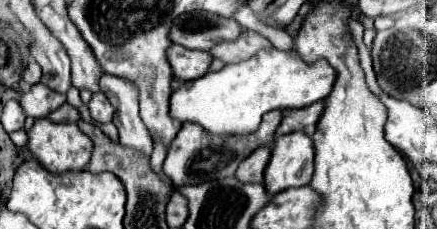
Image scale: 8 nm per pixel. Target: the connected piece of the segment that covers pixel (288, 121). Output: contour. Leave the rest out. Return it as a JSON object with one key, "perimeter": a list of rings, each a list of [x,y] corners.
{"perimeter":[[[315,102],[311,106],[305,108],[297,108],[297,110],[283,110],[283,118],[281,124],[275,132],[275,136],[283,136],[283,134],[291,134],[291,132],[305,132],[307,136],[311,136],[315,132],[317,120],[323,112],[323,102]]]}

